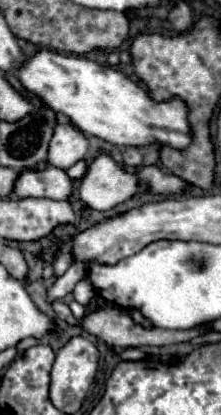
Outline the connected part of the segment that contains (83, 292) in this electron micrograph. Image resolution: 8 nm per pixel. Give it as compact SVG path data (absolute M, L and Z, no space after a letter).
M85 277L85 279L81 279L81 281L77 283L73 295L75 295L75 301L77 301L77 303L81 303L81 305L87 307L87 305L91 303L91 299L95 297L95 289L93 289L93 285L89 283L89 279Z

